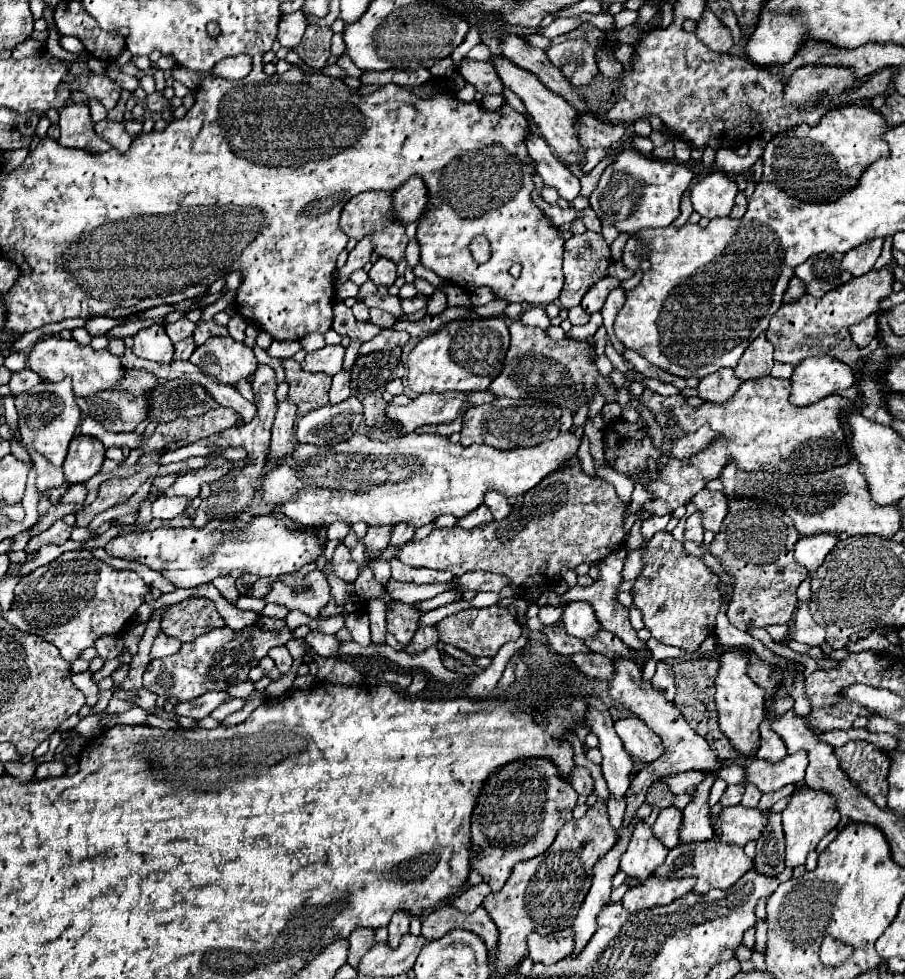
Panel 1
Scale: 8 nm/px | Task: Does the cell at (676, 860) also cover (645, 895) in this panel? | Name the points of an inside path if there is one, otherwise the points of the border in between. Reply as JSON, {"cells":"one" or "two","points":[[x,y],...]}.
{"cells":"two","points":[[652,876],[669,879],[695,878],[696,883],[693,887],[692,892]]}

